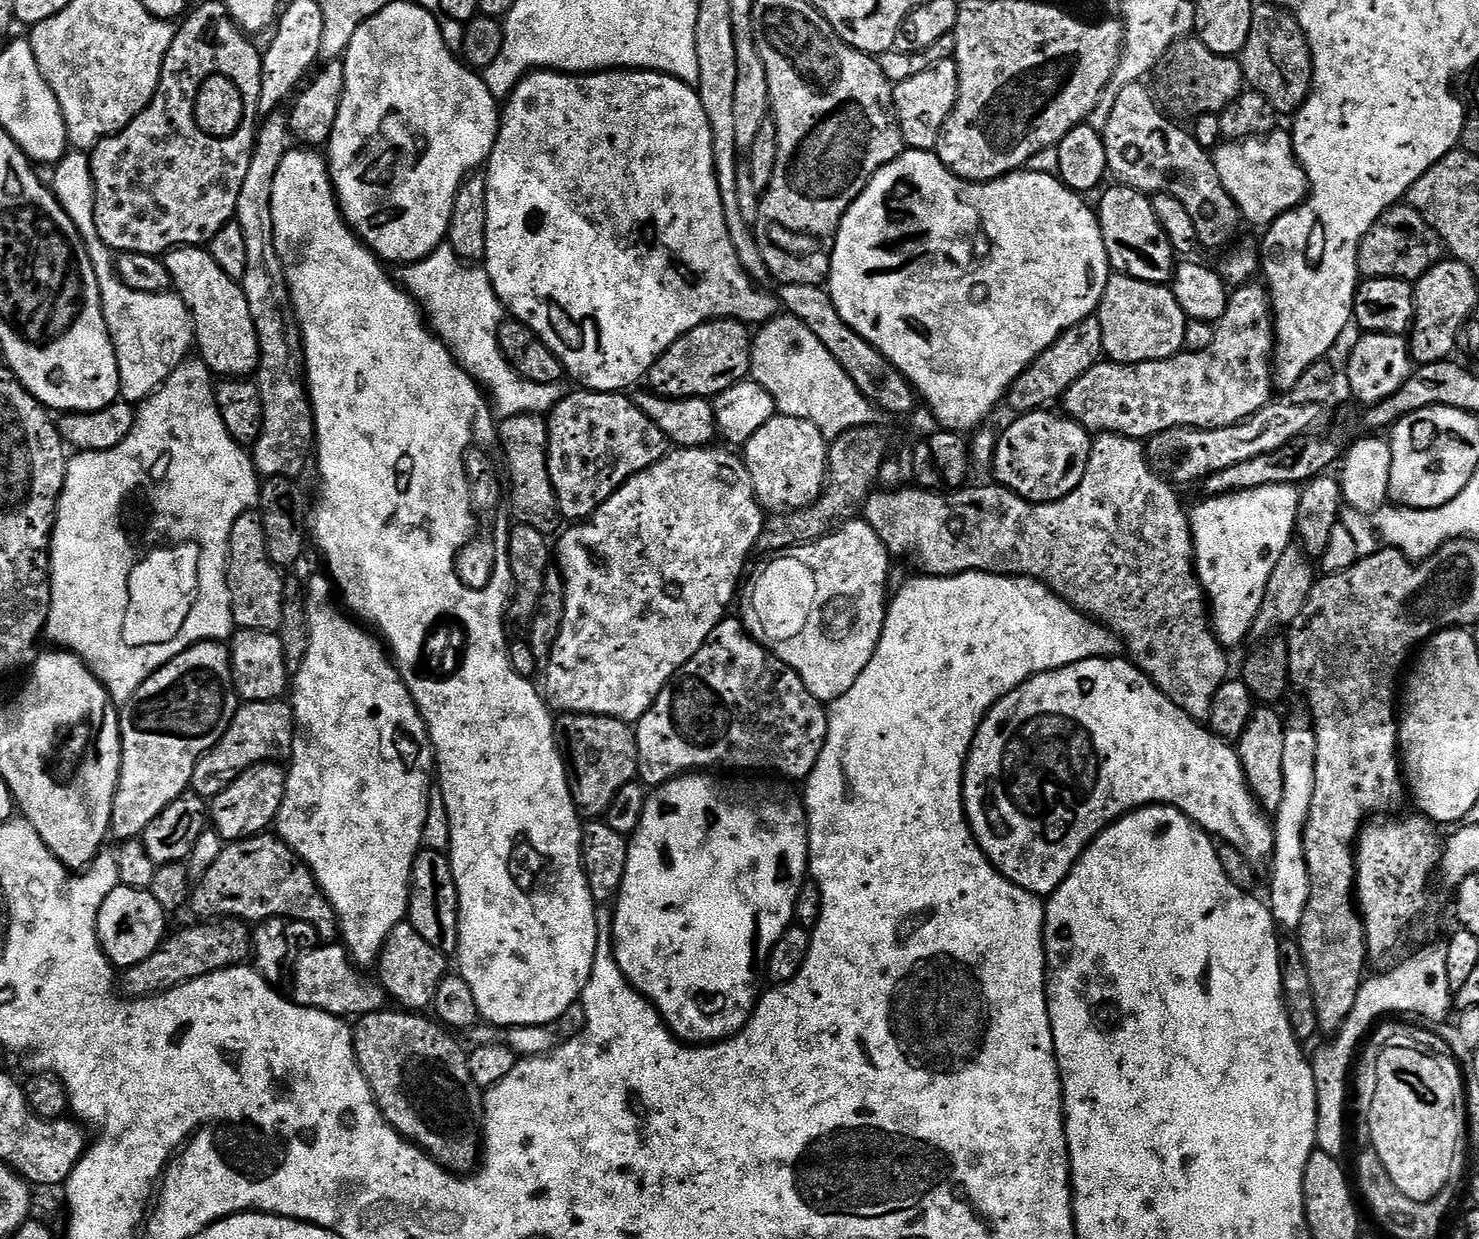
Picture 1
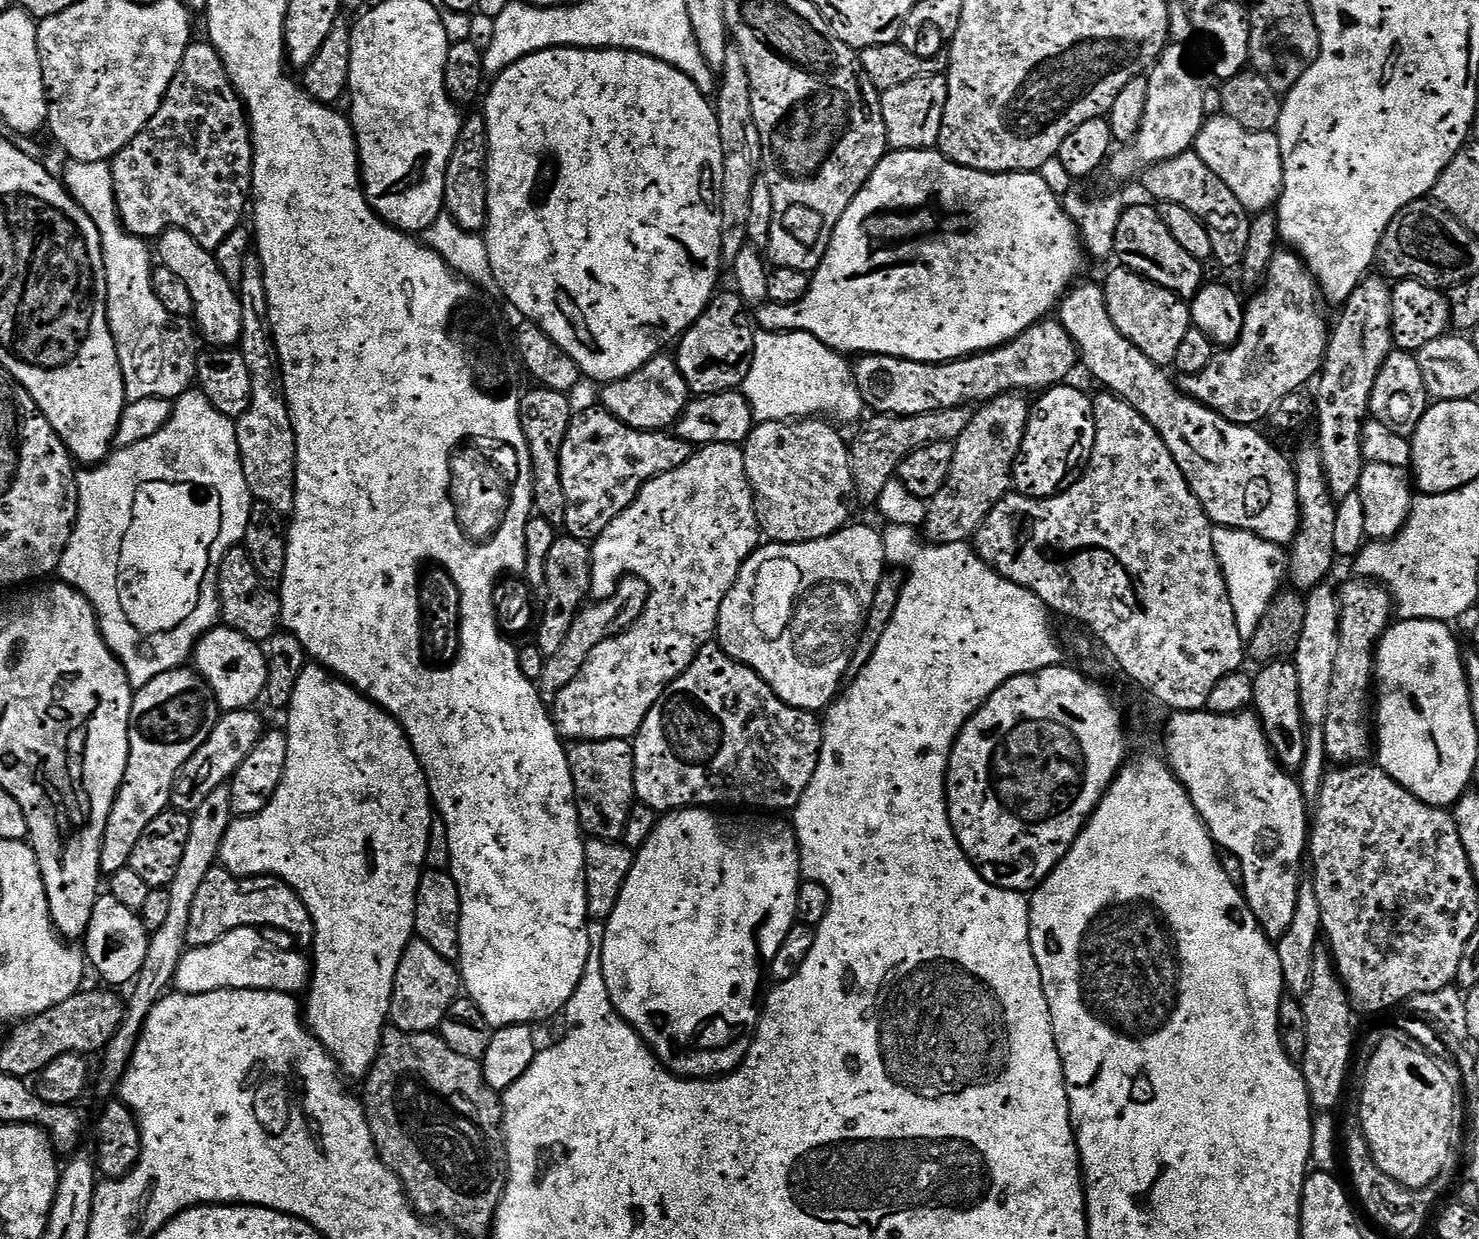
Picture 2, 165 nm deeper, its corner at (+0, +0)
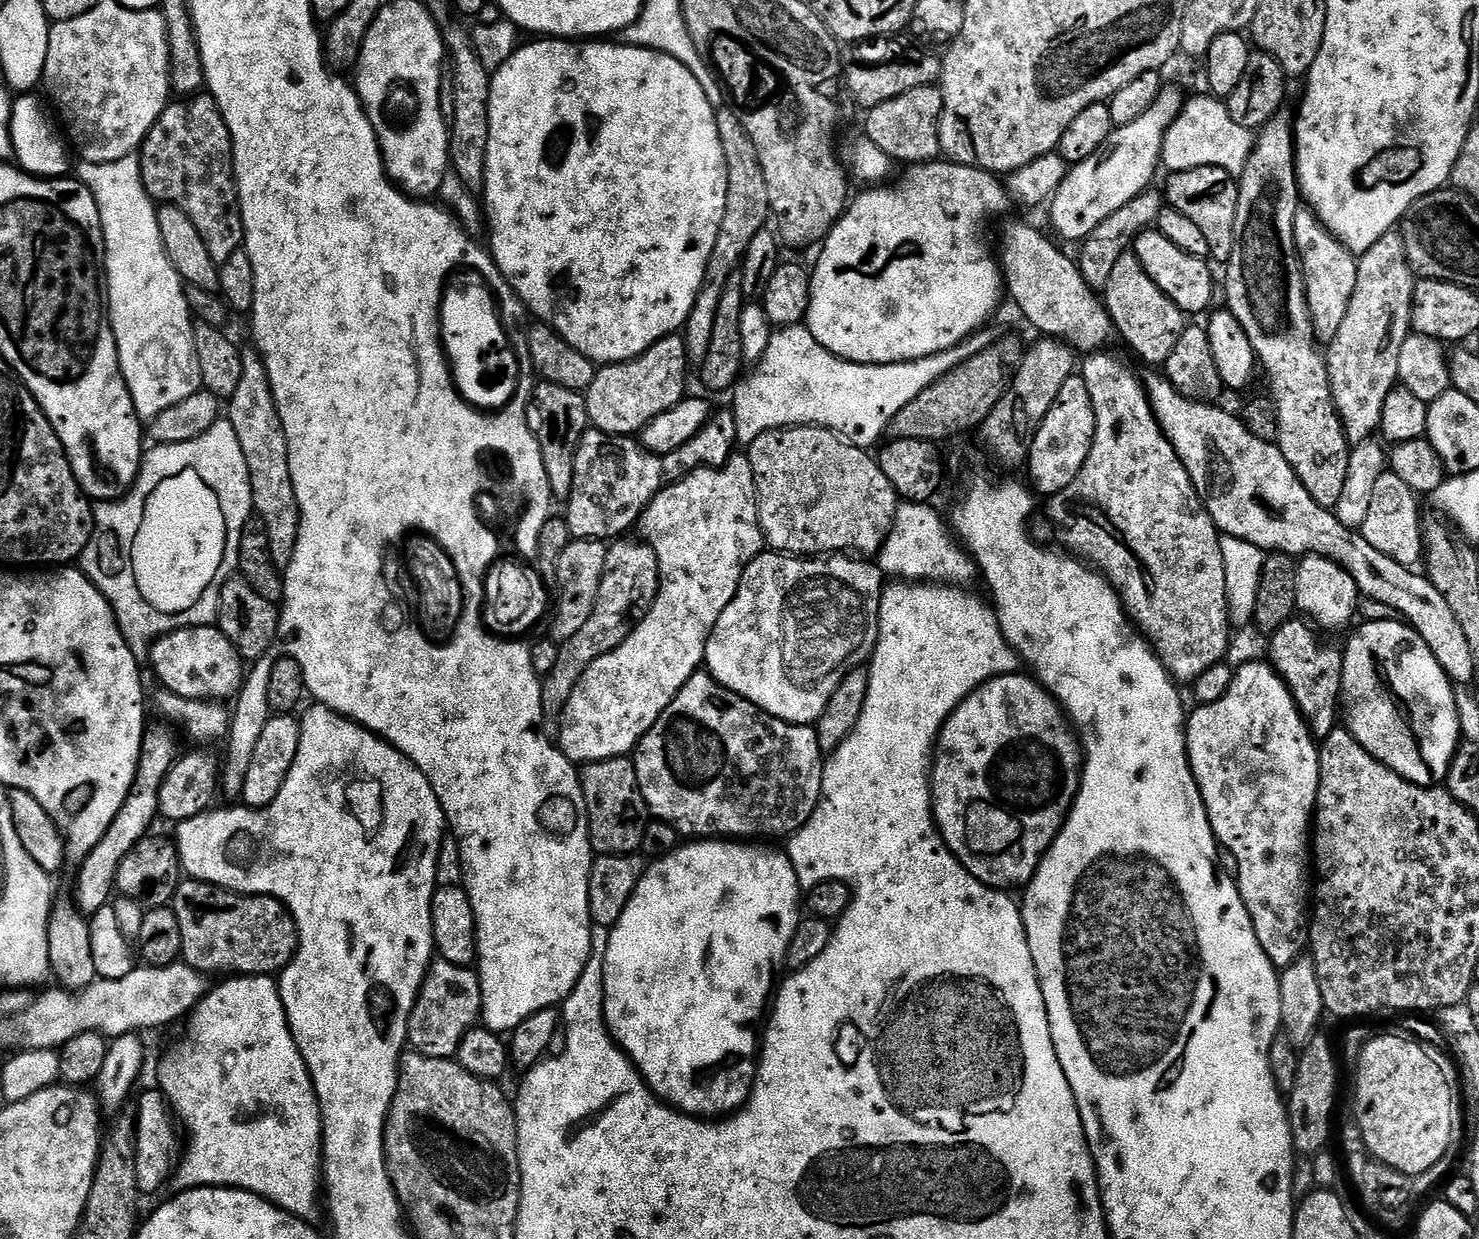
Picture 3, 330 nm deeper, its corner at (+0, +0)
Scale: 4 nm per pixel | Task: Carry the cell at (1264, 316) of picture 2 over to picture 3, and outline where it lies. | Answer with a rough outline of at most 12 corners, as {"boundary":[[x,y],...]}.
{"boundary":[[1315,215],[1296,255],[1317,341],[1338,334],[1358,260]]}

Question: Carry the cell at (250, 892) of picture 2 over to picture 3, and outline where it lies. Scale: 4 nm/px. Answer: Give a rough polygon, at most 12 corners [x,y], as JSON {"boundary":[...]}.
{"boundary":[[188,878],[170,907],[195,972],[267,976],[296,953],[270,896]]}

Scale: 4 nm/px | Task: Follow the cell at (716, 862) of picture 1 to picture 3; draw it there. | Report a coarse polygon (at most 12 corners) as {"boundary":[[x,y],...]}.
{"boundary":[[696,838],[645,867],[602,963],[652,1095],[752,1092],[802,919],[783,851]]}

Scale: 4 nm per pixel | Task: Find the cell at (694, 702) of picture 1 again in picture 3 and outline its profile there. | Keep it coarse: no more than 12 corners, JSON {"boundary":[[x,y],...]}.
{"boundary":[[697,670],[634,749],[684,838],[788,836],[816,733]]}

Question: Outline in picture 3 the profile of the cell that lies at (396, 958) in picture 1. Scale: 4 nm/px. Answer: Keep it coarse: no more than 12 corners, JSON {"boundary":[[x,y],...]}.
{"boundary":[[429,967],[408,1039],[435,1060],[455,1057],[477,1023],[471,967]]}

